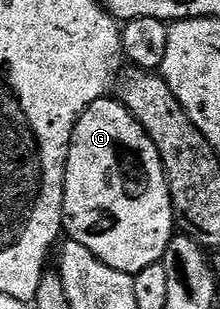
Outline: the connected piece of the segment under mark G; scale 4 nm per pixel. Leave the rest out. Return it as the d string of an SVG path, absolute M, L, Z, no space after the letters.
M107 95L92 103L84 115L80 115L70 140L62 208L65 236L88 247L88 251L92 251L92 255L96 255L108 267L133 275L144 271L144 267L161 262L170 238L175 236L174 225L174 204L170 198L166 172L156 151L156 143L152 143L148 131L144 131L137 119L122 106L122 102L113 96Z

